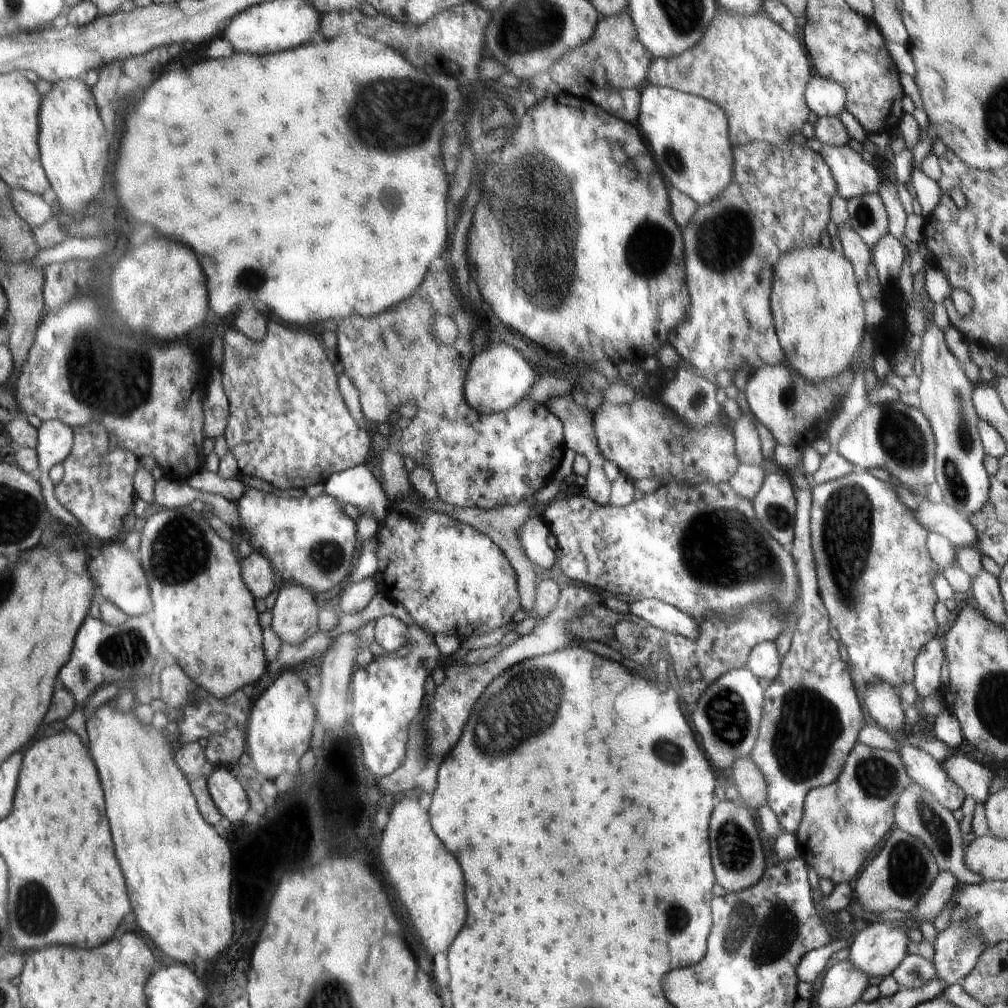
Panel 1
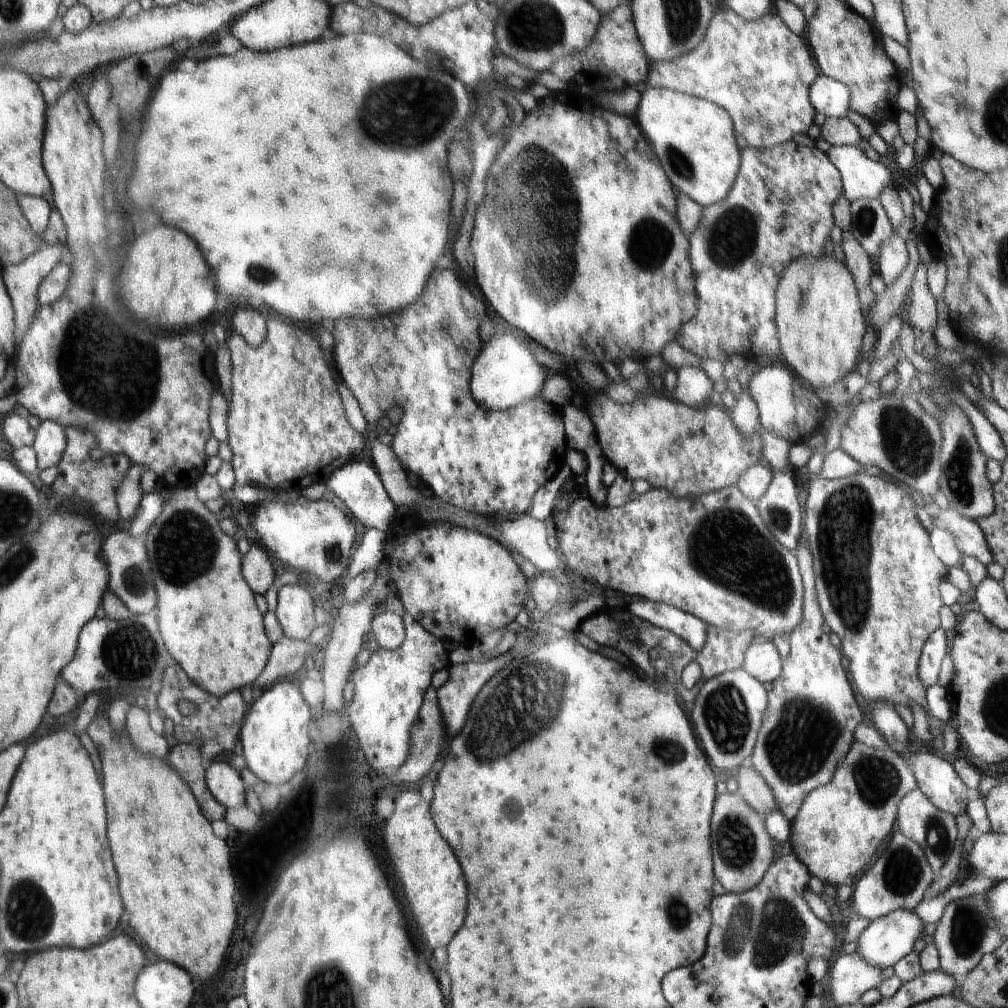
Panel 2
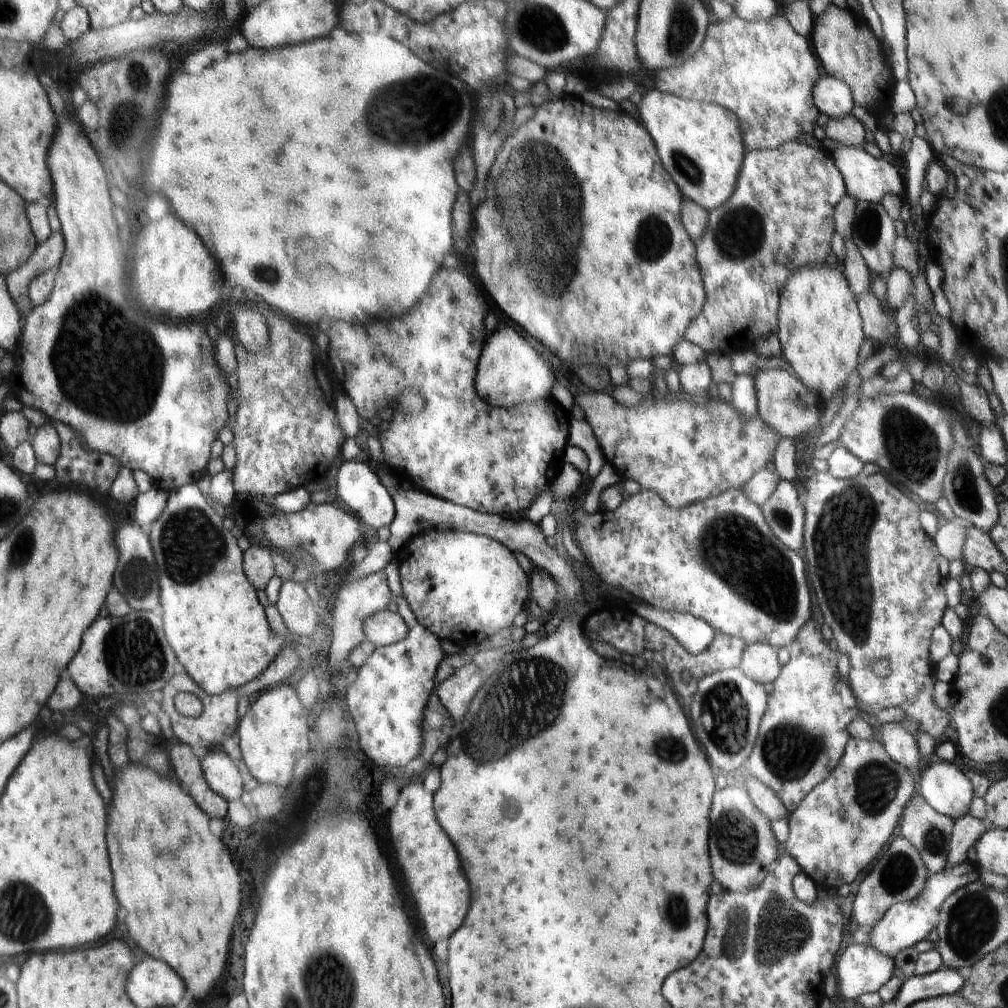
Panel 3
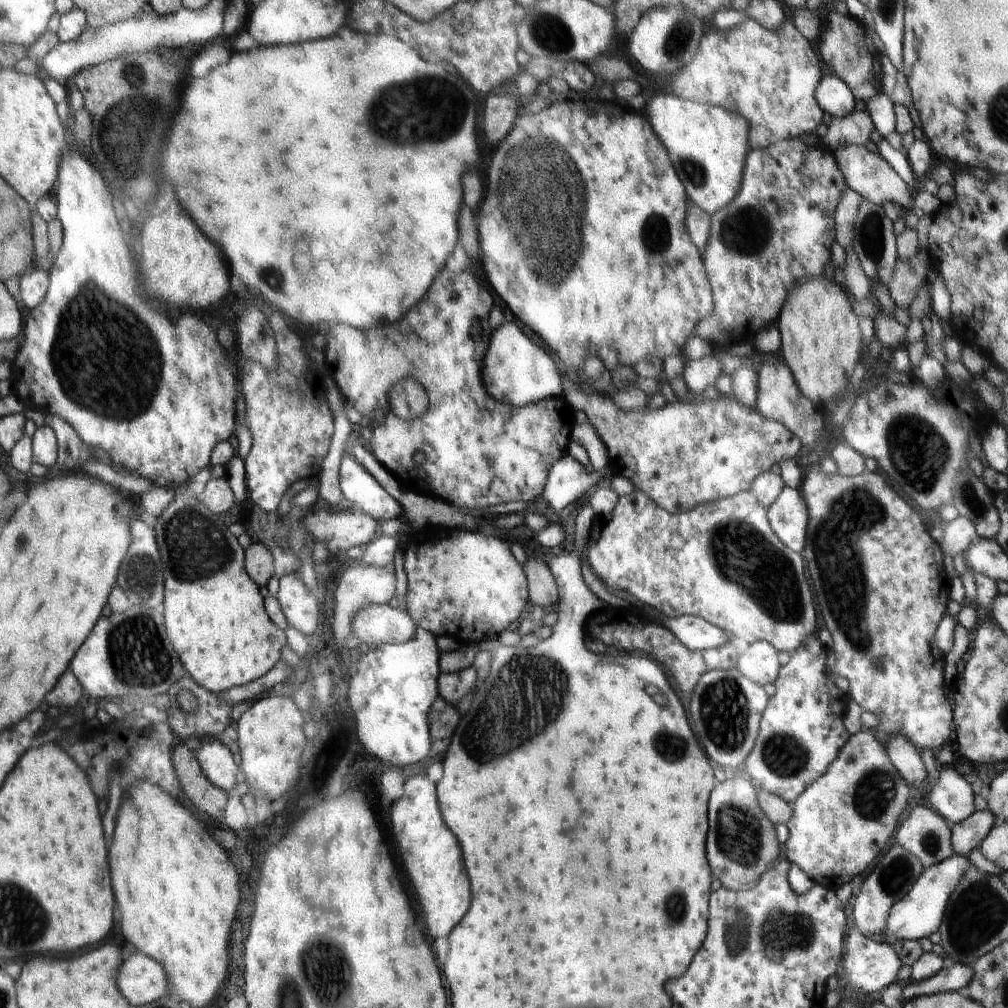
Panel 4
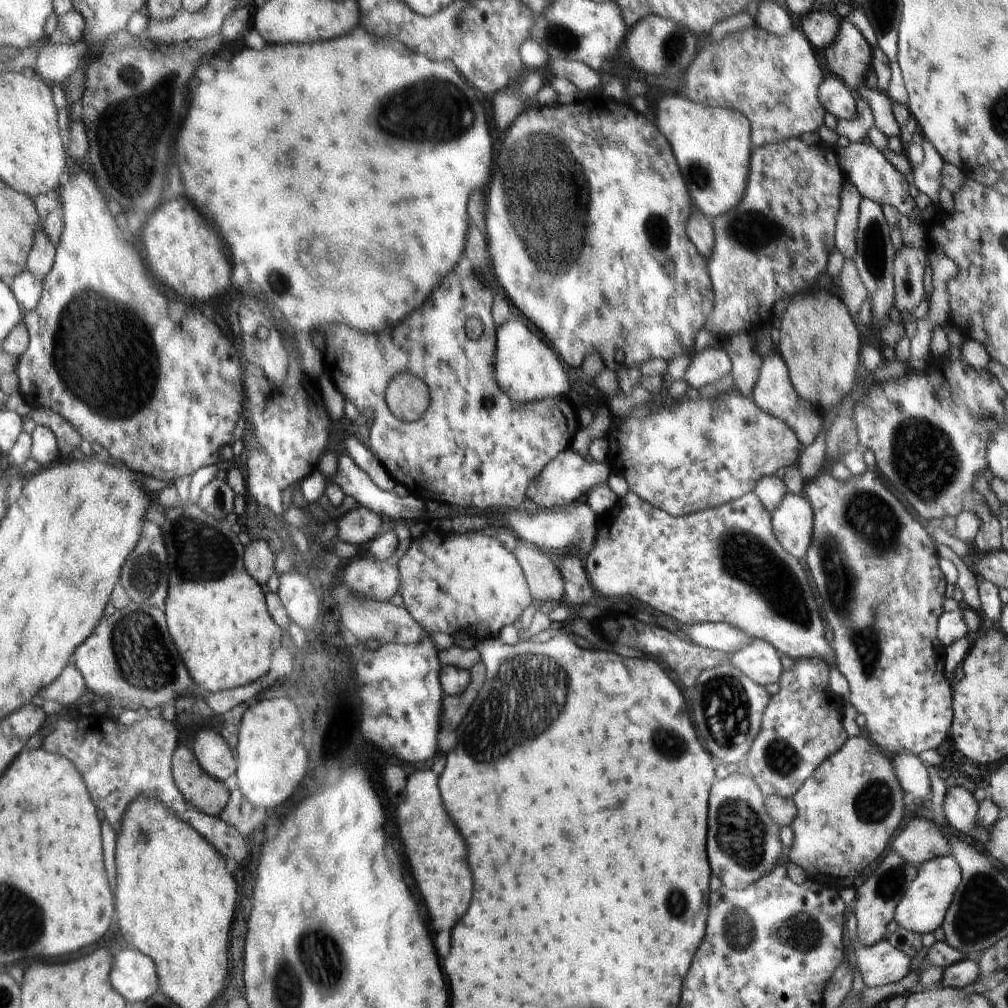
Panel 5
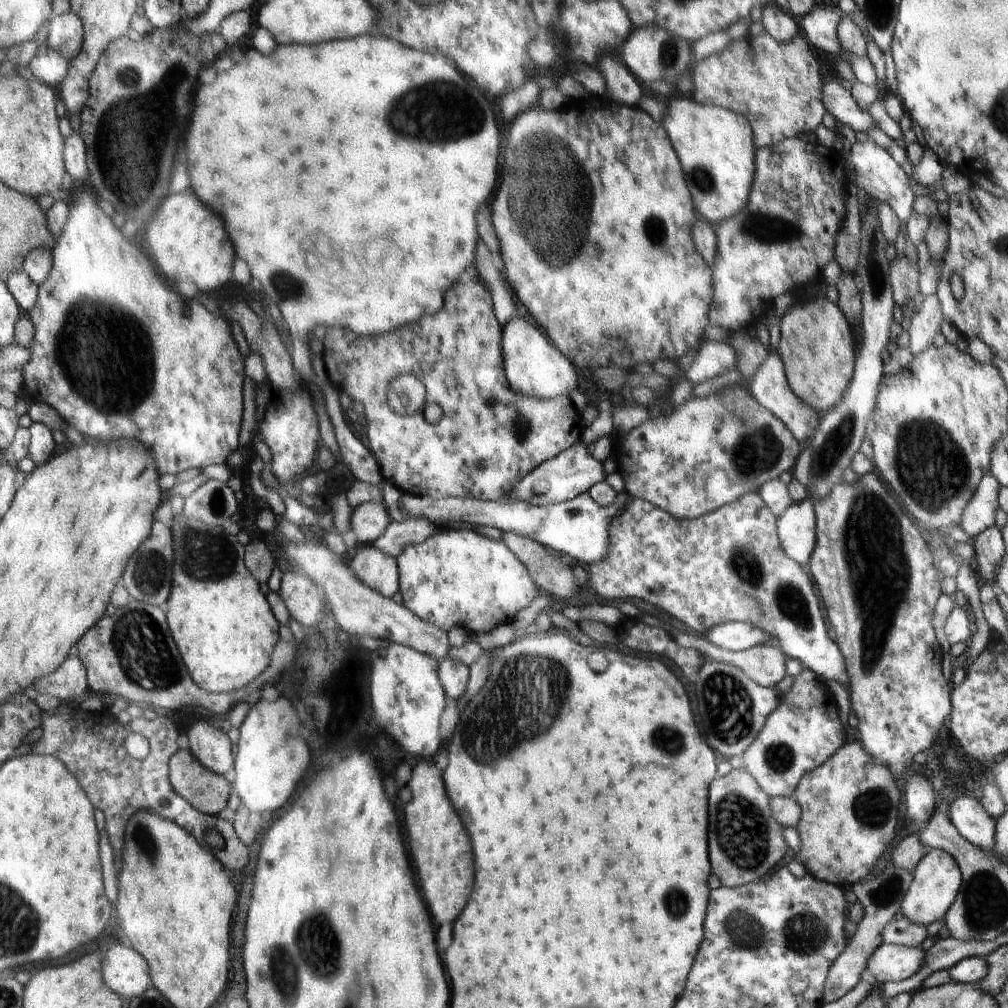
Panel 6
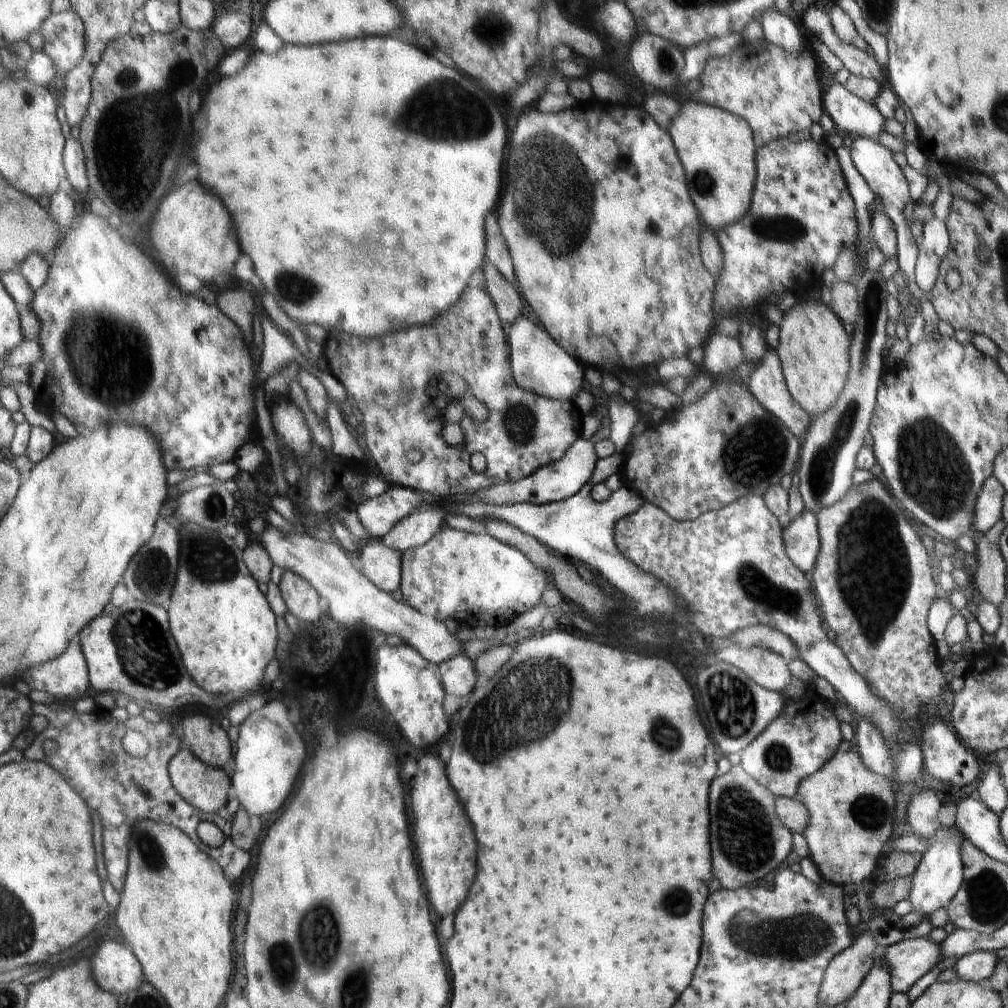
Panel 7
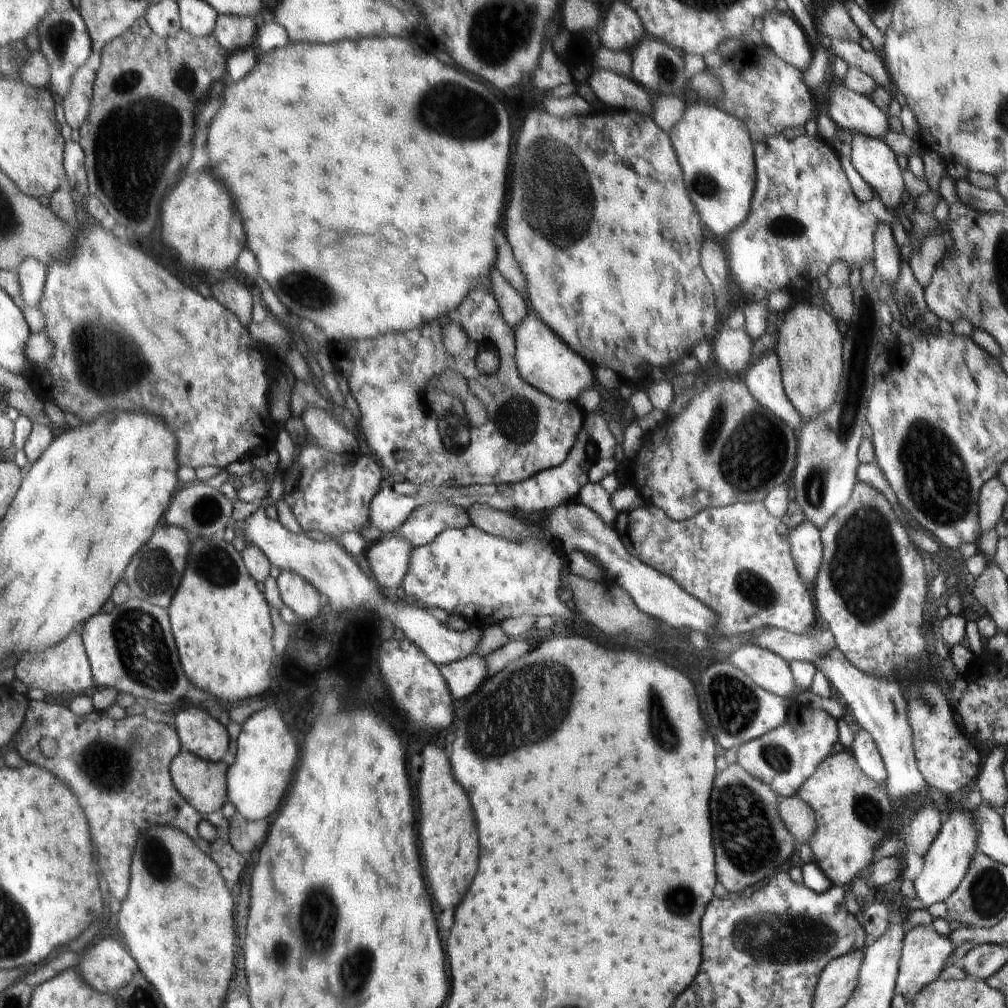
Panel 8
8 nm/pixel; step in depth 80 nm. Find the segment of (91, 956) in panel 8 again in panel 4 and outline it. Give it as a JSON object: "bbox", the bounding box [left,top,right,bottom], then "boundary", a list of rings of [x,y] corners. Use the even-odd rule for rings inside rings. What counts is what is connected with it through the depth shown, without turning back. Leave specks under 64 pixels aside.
{"bbox":[120,954,168,1006],"boundary":[[[132,954],[124,974],[120,974],[120,990],[128,994],[132,1006],[150,1004],[162,996],[168,996],[168,978],[164,968],[142,954]]]}

